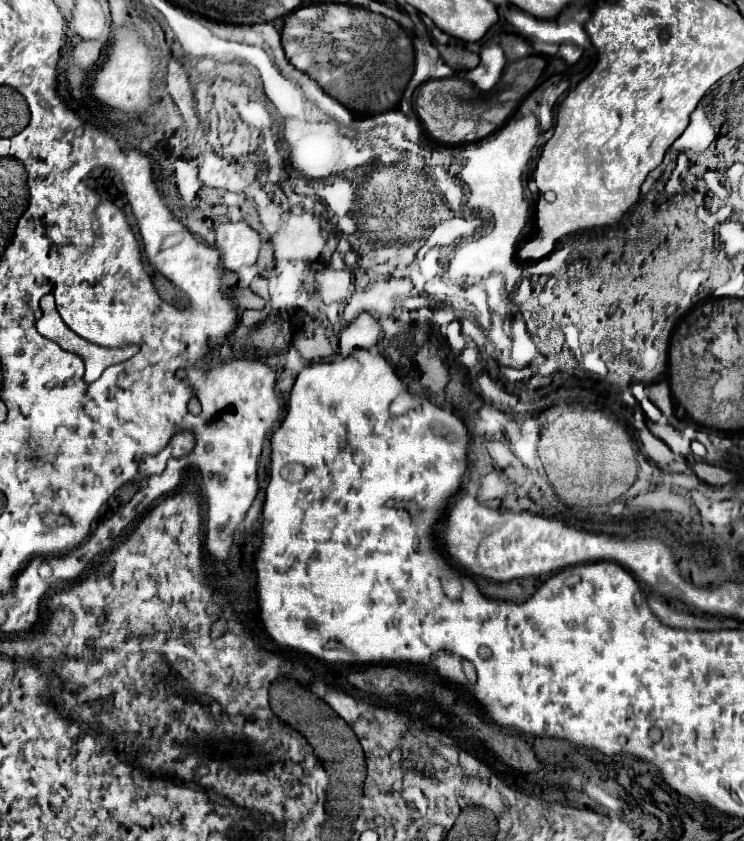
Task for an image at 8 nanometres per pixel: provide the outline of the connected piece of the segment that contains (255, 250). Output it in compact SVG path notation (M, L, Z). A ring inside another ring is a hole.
M223 222L215 228L215 248L221 254L225 270L237 272L241 266L253 266L261 250L259 234L247 222Z

